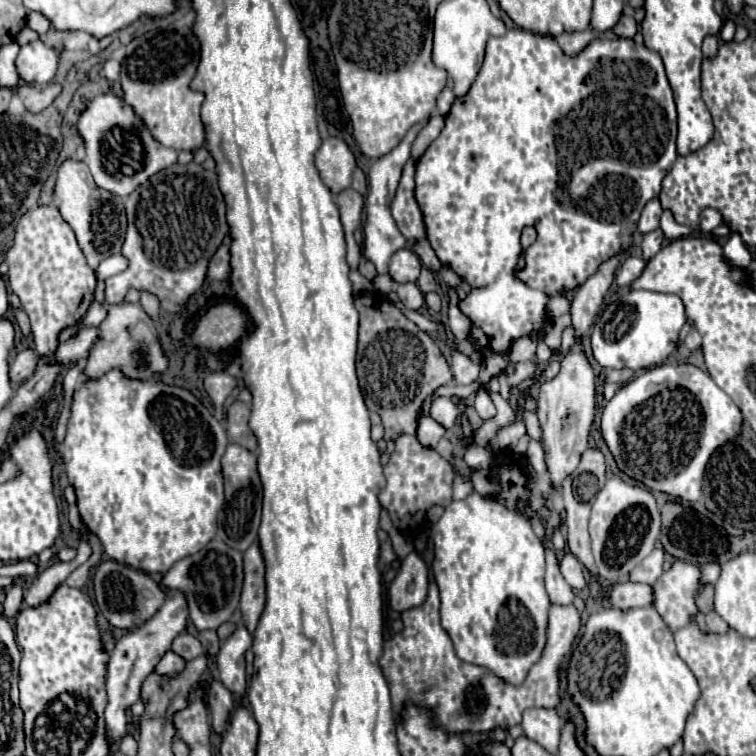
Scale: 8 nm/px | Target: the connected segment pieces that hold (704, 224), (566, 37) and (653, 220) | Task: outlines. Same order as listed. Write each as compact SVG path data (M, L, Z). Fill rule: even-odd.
M706 208L702 214L700 214L700 230L702 232L712 232L716 226L722 224L722 214L714 208Z
M588 28L584 32L564 32L556 38L558 46L562 48L562 52L566 52L568 56L578 56L578 52L582 52L586 48L586 44L590 44L594 40L594 30Z
M658 198L650 200L650 204L646 204L646 208L642 210L642 216L638 220L638 232L646 234L646 232L656 230L660 226L660 214L662 214L660 200Z

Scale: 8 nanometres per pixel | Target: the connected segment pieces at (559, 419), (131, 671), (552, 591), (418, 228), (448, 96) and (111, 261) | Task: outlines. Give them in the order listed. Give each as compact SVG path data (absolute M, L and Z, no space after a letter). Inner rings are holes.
M574 344L562 356L560 374L544 382L540 386L538 396L538 420L542 424L542 448L546 452L546 466L550 470L552 480L560 486L560 482L574 472L580 462L582 452L588 446L588 434L594 422L594 374L582 352L582 344Z
M174 592L164 606L158 610L158 614L146 622L140 630L124 634L118 642L114 652L110 654L108 662L108 676L106 676L106 690L108 690L108 706L106 706L106 730L112 740L118 740L126 734L126 712L128 708L140 698L140 684L142 680L154 670L158 660L170 650L172 640L186 630L188 622L188 604L184 592Z
M546 548L546 592L554 604L572 604L574 592L566 580L562 580L558 556L550 548Z
M410 158L404 166L400 186L392 202L392 216L398 224L398 230L406 236L406 240L420 240L426 236L424 216L414 198L414 174L416 174L416 162Z
M446 86L442 92L440 92L440 96L438 96L438 100L436 100L436 114L442 114L442 116L446 116L448 112L450 112L450 106L452 106L452 102L454 102L454 92Z
M114 254L114 256L106 258L106 260L98 266L96 276L98 276L98 280L106 280L106 278L110 278L110 276L118 274L118 272L124 272L126 268L128 268L126 258L124 258L122 254Z

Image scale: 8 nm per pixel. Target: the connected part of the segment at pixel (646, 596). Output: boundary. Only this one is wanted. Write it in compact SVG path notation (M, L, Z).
M624 582L616 584L610 592L610 604L620 610L636 608L636 606L650 606L654 602L652 586L638 584L638 582Z

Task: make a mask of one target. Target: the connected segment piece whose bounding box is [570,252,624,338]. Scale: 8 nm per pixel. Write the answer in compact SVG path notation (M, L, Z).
M622 252L610 256L610 260L602 262L598 266L596 274L592 274L572 294L572 310L570 312L572 312L572 326L576 328L578 338L590 332L590 326L594 322L594 316L600 310L604 294L608 292L610 284L614 282L614 270L620 266L622 260L624 260Z

